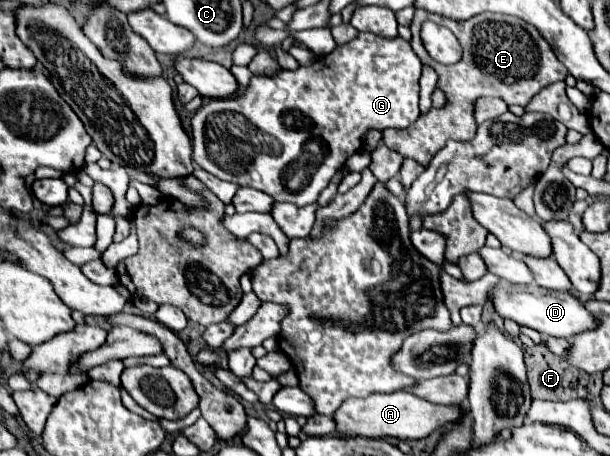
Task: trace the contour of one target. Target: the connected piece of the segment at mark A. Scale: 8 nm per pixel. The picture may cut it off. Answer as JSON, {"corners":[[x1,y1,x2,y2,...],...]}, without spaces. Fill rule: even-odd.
{"corners":[[406,392,370,394,368,398,350,398,334,412,334,420,340,434,364,436,364,438,398,438,398,440,420,440,432,430,458,420,460,410,454,406,430,404,422,398,414,398]]}

